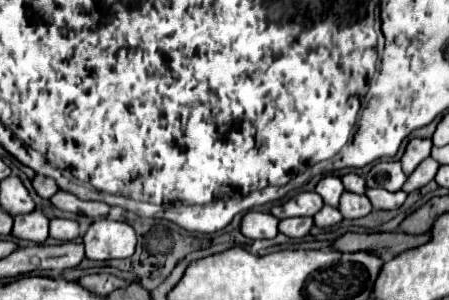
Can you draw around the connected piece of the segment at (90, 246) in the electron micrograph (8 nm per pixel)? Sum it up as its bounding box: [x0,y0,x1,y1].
[83,218,137,260]

